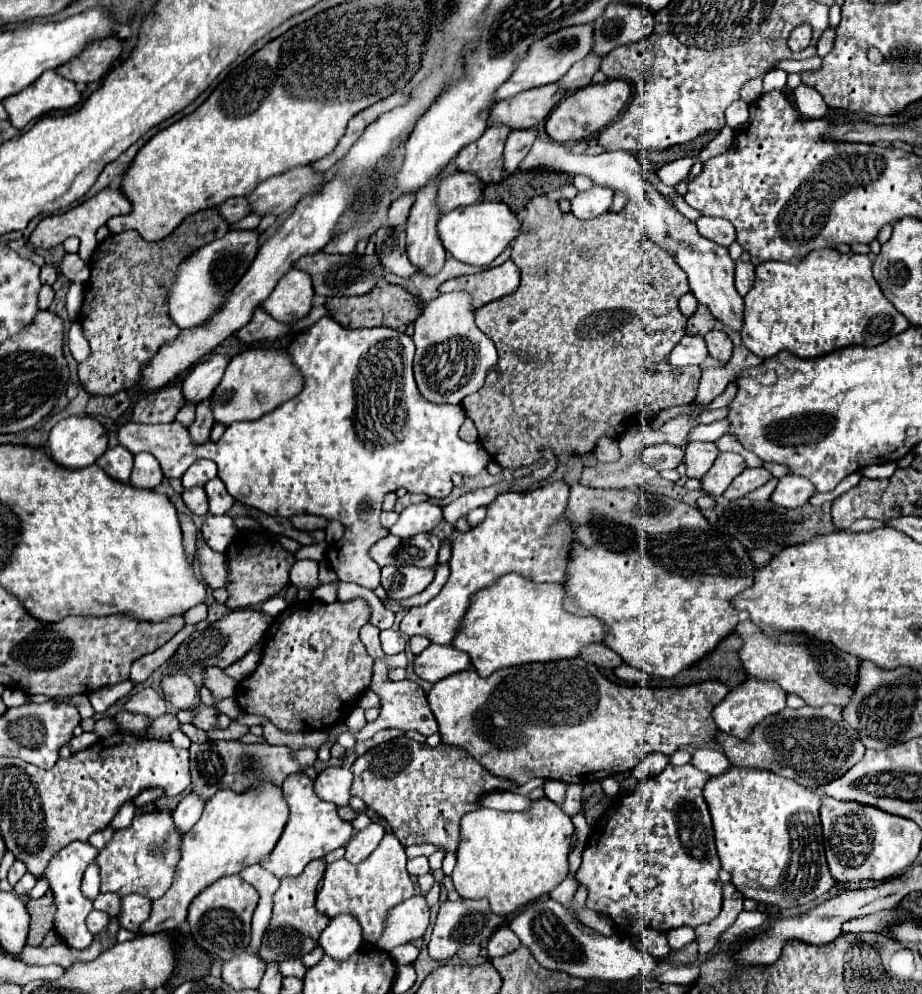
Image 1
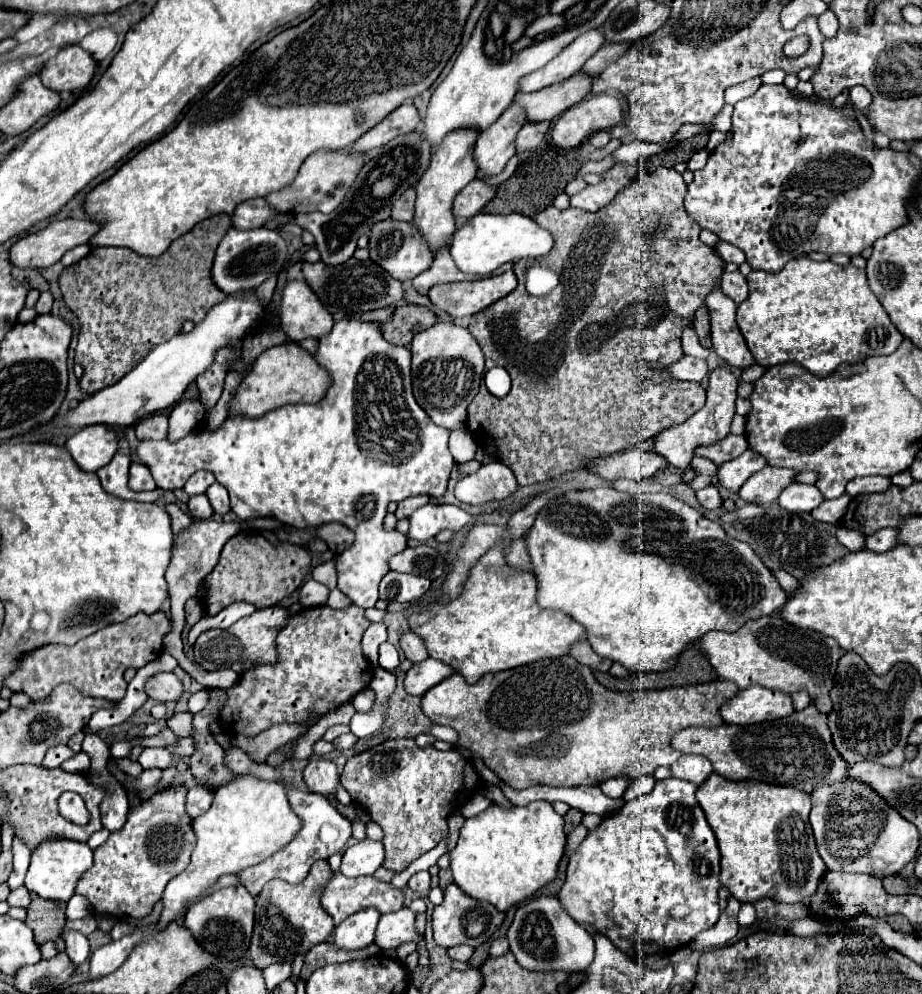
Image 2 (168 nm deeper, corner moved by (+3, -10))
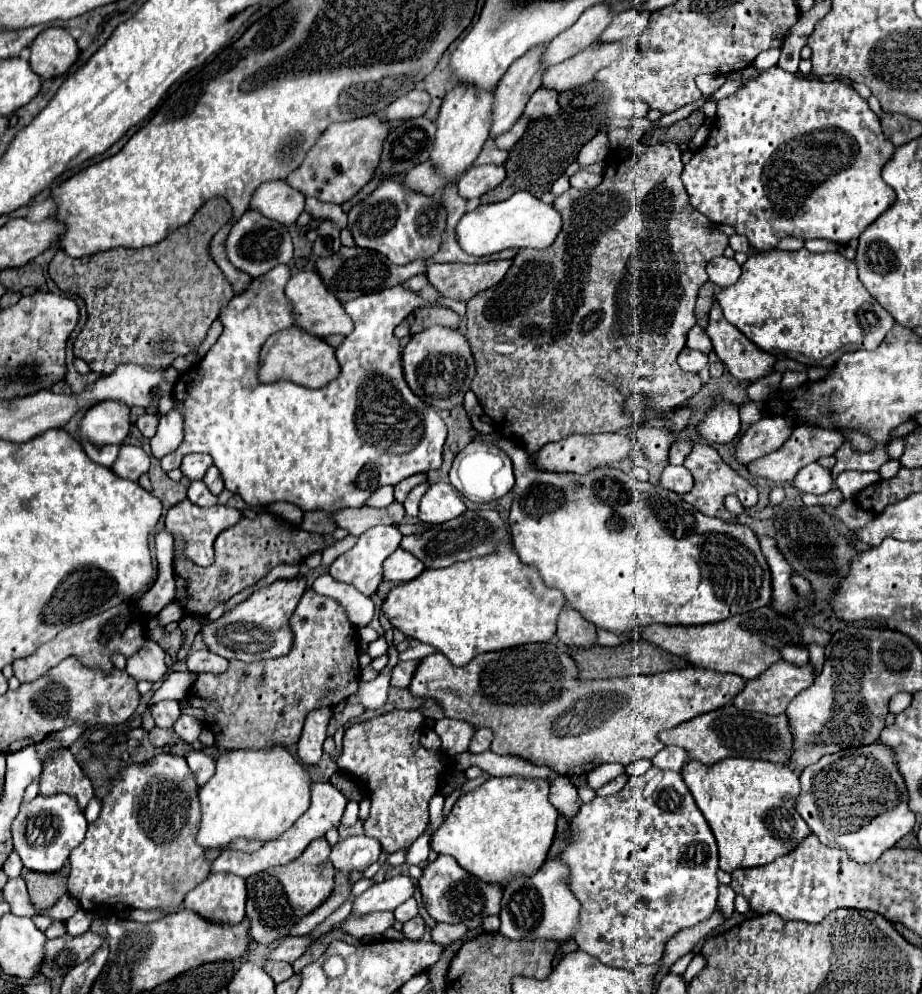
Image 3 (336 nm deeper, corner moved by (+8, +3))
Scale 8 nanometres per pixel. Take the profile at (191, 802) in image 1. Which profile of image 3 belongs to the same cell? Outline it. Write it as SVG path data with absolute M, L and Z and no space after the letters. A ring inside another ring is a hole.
M190 752L186 756L186 762L188 762L188 766L190 766L190 770L192 770L192 774L194 774L200 788L214 776L216 762L210 756L200 754L200 752Z

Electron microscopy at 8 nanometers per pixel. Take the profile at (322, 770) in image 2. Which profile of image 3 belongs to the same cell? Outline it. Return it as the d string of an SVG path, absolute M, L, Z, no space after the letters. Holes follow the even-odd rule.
M320 708L320 710L308 714L308 718L304 722L302 736L298 740L298 756L304 764L316 766L320 762L322 744L326 738L326 726L328 726L330 718L332 718L330 708Z

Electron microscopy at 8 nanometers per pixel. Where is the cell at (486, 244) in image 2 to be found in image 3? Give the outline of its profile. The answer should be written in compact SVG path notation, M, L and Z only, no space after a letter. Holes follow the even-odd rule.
M516 192L504 202L478 206L466 212L456 224L456 238L460 248L472 256L490 256L506 248L548 248L562 228L560 214L542 200L534 198L530 192Z

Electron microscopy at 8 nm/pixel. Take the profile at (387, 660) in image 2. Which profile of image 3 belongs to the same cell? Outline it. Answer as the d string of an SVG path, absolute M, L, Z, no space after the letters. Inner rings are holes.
M380 636L376 642L372 642L372 644L368 646L368 654L370 654L372 658L378 658L378 656L382 656L382 654L388 652L388 646L390 646L390 642L388 642L384 636Z

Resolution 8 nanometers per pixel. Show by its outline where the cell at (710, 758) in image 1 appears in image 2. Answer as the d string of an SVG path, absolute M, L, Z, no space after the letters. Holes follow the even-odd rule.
M681 755L669 769L673 777L691 781L695 785L701 785L713 771L711 763L701 755Z

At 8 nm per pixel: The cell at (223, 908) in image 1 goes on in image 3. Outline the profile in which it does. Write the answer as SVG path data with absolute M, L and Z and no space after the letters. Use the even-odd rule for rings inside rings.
M210 874L204 882L200 882L194 890L190 890L184 898L184 908L194 910L198 916L206 918L214 924L240 924L244 920L246 906L246 884L244 878L234 874Z

